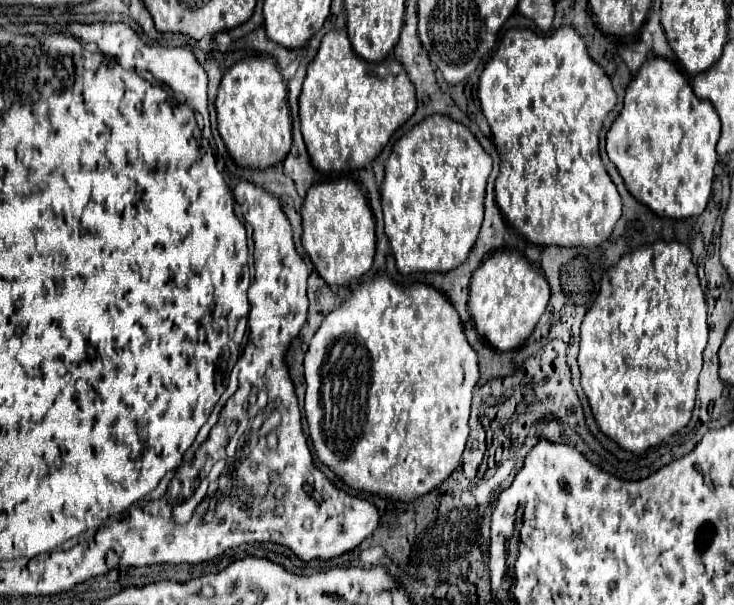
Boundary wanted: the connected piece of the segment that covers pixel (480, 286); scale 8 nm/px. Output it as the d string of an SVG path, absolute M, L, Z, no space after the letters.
M502 250L486 258L472 274L468 310L474 326L494 350L508 352L520 348L526 338L534 332L540 316L544 314L550 300L550 286L540 268L528 262L518 250Z

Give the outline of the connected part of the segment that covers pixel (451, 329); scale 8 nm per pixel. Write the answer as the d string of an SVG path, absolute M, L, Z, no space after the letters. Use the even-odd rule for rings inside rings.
M376 276L368 284L362 284L358 290L350 294L348 300L340 304L340 308L332 310L324 320L318 332L312 336L310 350L304 358L304 378L306 378L306 420L310 426L310 438L316 448L318 458L330 466L348 486L360 488L372 494L380 494L394 500L412 500L416 496L428 494L438 484L442 484L460 464L466 440L468 440L468 418L470 418L470 400L472 390L480 378L478 360L474 348L468 344L464 336L462 322L452 310L452 304L444 294L426 284L412 284L408 288L398 286L388 276Z

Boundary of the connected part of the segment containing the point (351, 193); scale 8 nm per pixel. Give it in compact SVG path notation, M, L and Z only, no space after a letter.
M348 178L334 182L318 182L308 190L302 204L302 246L308 252L316 272L328 286L342 286L370 270L376 250L374 216L366 194Z

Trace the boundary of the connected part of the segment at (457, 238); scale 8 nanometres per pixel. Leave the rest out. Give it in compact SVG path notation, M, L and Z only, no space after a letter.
M444 114L424 118L424 122L416 124L394 144L392 154L386 160L386 174L382 182L382 210L384 232L390 240L396 266L402 274L448 272L466 260L482 226L484 188L490 170L492 158L476 142L474 134Z

